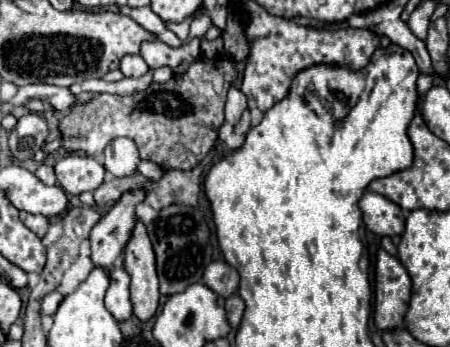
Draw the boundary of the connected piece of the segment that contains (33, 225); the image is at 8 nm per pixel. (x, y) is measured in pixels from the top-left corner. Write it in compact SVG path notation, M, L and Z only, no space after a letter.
M21 211L21 221L25 223L25 227L29 227L39 237L43 237L45 231L47 231L47 227L49 227L47 217L43 217L43 215L31 215L27 211Z

